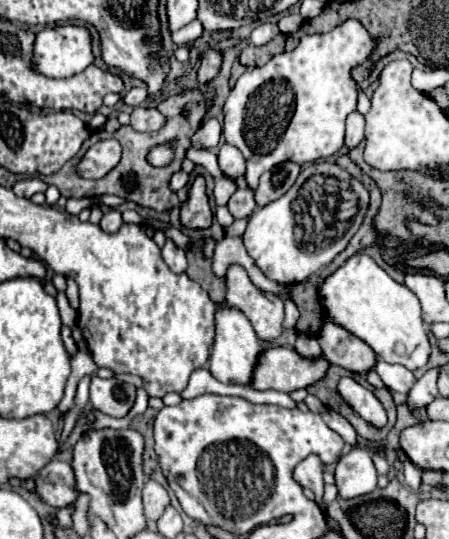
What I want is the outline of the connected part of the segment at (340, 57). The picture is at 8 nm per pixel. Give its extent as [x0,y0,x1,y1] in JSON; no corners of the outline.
[224,18,378,190]

